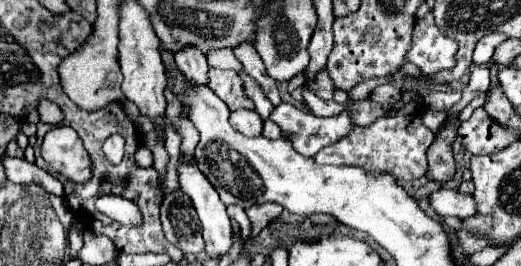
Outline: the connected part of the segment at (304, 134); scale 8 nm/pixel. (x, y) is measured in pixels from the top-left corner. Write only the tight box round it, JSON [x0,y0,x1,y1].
[270,102,354,158]

